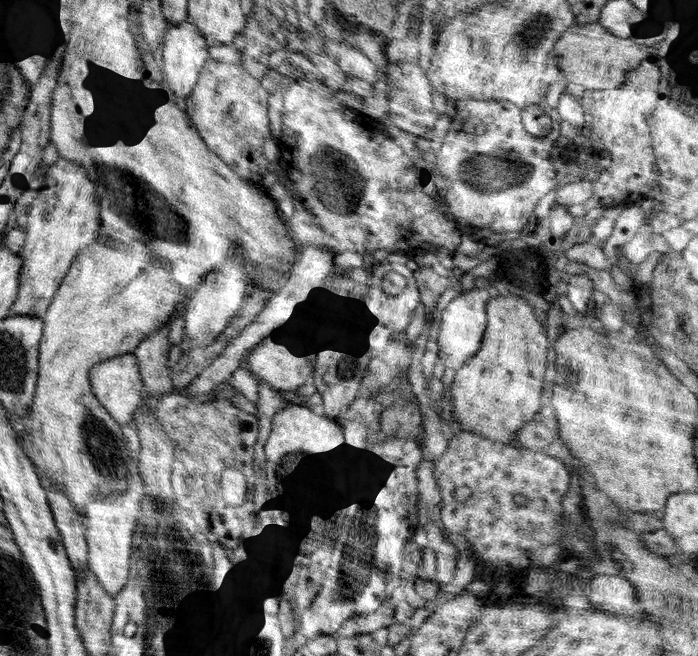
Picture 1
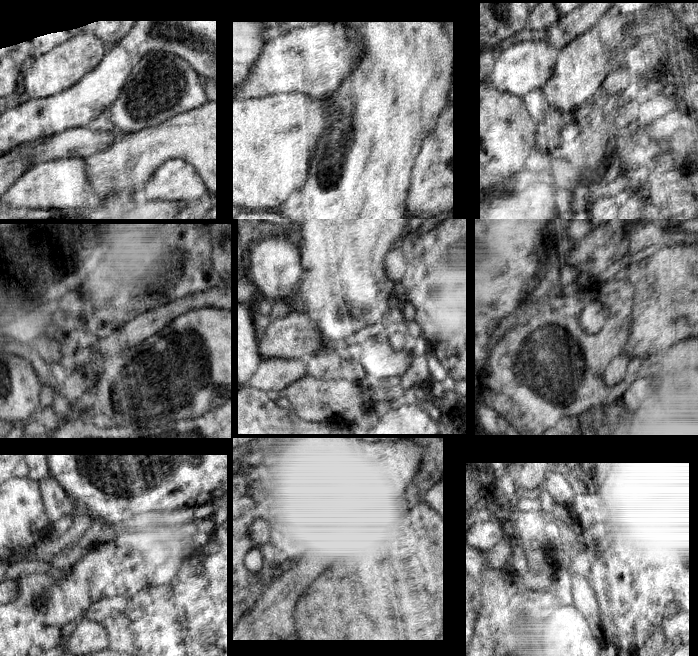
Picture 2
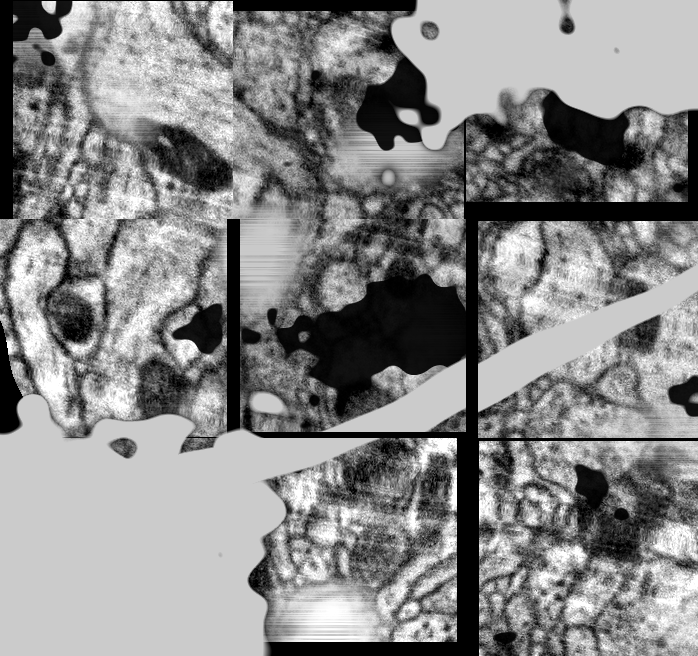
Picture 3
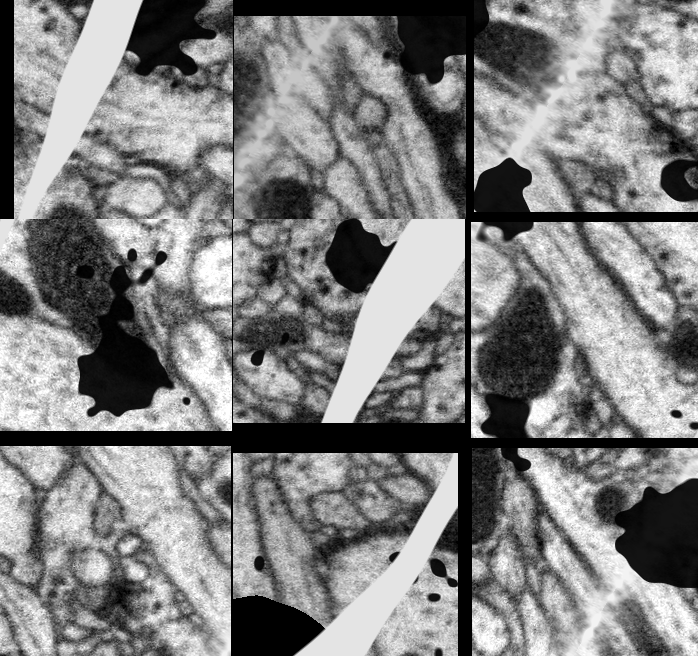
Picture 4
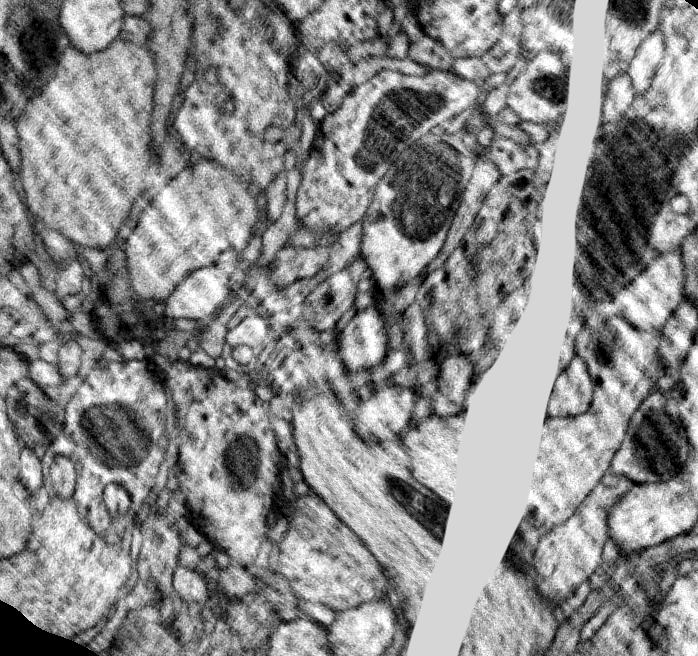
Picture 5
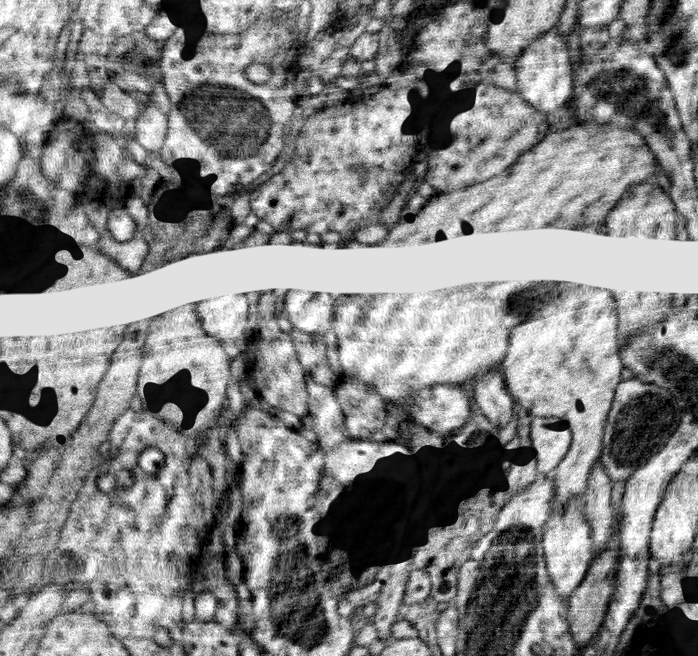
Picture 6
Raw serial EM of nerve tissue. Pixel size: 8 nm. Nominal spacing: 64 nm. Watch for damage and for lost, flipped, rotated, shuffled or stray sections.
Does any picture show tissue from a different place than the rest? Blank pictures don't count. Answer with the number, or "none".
4

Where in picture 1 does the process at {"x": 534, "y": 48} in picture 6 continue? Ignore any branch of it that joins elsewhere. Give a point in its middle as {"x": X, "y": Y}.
{"x": 184, "y": 51}

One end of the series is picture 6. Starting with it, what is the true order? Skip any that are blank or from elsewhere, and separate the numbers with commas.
6, 2, 5, 1, 3

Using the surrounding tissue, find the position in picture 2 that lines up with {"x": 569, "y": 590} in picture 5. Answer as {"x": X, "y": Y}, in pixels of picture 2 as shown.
{"x": 321, "y": 31}

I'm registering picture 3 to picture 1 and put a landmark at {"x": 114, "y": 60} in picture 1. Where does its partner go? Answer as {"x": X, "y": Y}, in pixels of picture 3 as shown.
{"x": 153, "y": 25}

